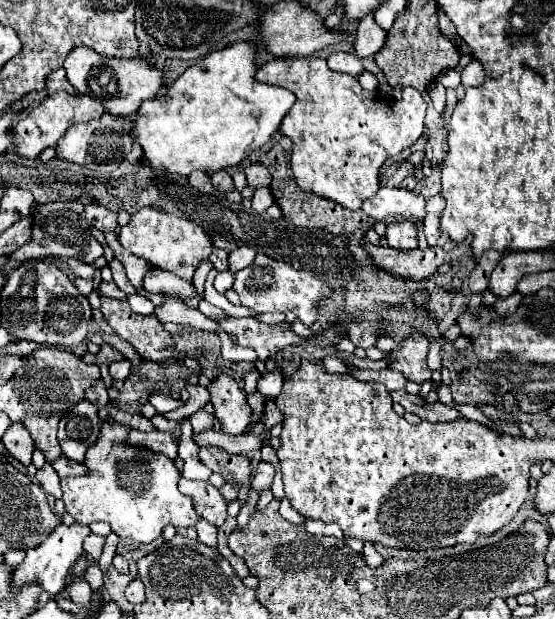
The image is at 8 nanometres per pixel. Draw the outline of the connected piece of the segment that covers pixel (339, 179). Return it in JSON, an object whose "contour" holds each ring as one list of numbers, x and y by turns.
{"contour":[[306,56,306,58,270,60,268,64,258,68,256,82,282,86,290,90,292,94,296,94,296,102,290,108,288,116,282,120,278,132,282,132,294,142,290,166,300,190,332,200,348,210,358,210,362,202,368,200,380,188,378,186,380,166,390,156,396,156,404,148,410,148,422,136,422,130,424,130,426,102,418,90,406,87,400,100,394,100,388,104,388,98,382,92,362,90,356,78,330,70,324,58]]}

